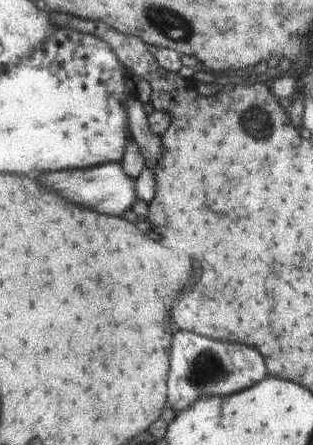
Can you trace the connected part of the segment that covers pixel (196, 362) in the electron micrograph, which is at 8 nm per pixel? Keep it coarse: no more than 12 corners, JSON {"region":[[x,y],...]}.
{"region":[[180,331],[172,341],[168,405],[266,379],[262,355]]}

